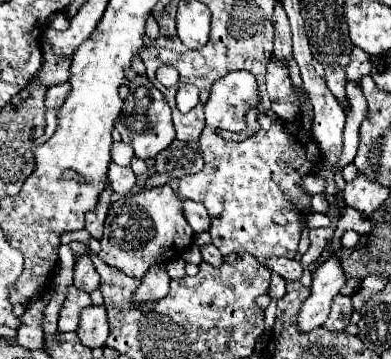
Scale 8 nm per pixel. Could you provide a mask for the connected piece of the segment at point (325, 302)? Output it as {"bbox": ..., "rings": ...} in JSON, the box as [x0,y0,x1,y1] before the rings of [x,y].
{"bbox":[299,254,347,332],"rings":[[[333,254],[313,274],[311,294],[303,302],[299,312],[299,330],[309,332],[317,326],[323,326],[329,316],[333,298],[341,292],[345,284],[347,284],[347,276],[343,272],[341,258]]]}

